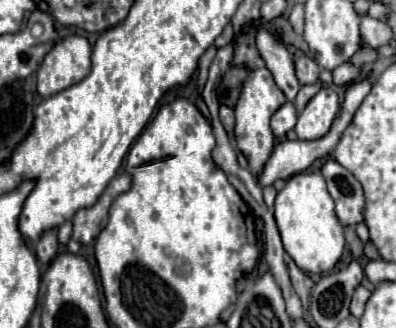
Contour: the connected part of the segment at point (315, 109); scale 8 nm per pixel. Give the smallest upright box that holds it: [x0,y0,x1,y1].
[294,87,340,139]

